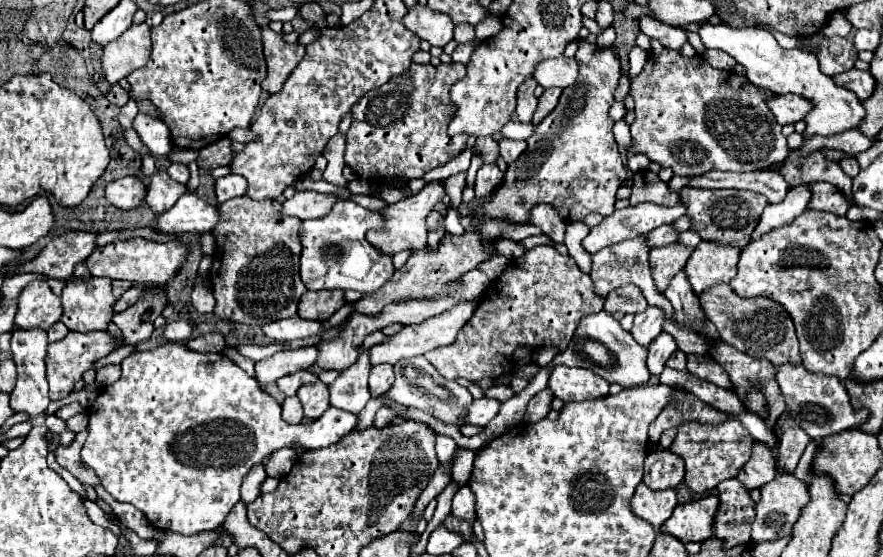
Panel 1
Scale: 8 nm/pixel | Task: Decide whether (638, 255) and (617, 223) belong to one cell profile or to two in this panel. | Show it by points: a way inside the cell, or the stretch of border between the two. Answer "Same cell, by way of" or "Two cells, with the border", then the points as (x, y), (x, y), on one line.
Two cells, with the border (592, 255), (601, 251), (604, 247), (608, 247), (608, 245), (615, 245), (620, 241), (630, 240), (647, 234)

